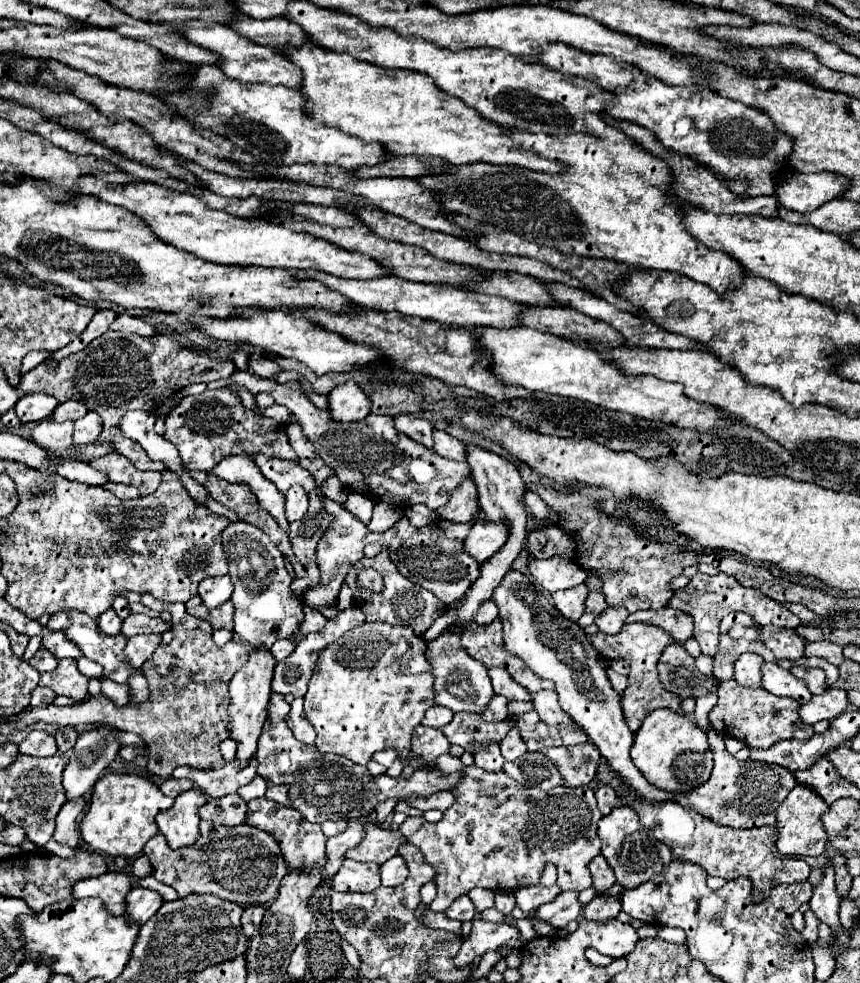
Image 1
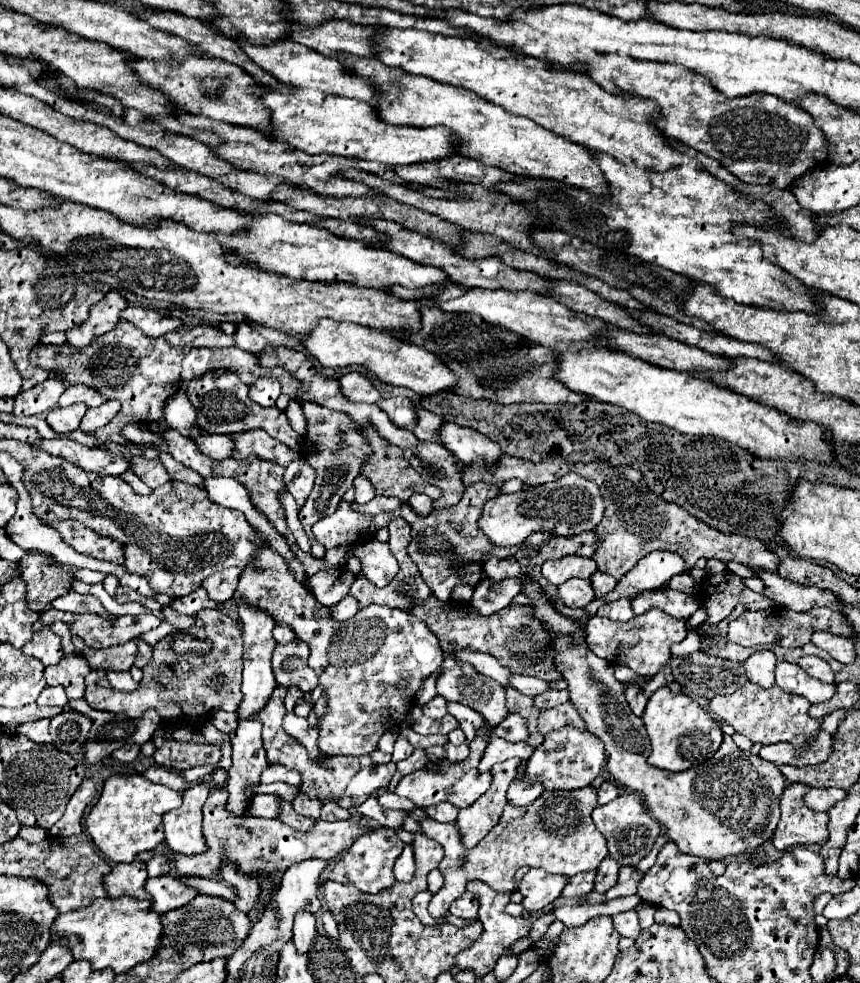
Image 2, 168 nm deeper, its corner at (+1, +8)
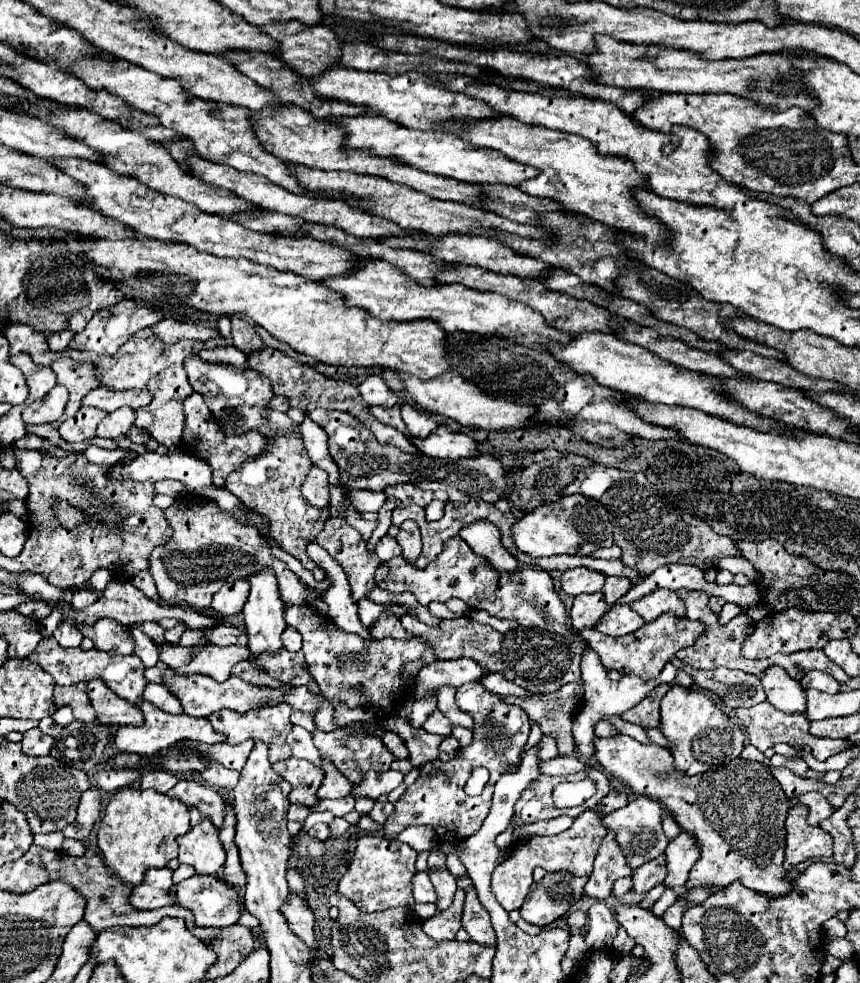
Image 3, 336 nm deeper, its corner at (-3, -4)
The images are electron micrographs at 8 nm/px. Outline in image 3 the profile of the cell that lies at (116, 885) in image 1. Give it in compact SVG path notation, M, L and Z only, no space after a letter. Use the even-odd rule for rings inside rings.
M154 868L146 872L146 882L142 886L136 886L130 904L134 904L138 910L156 910L162 906L174 904L172 896L172 870L170 868Z

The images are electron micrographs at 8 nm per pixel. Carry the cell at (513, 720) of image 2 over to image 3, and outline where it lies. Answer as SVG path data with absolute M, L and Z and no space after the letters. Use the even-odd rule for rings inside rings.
M544 736L544 738L540 740L540 756L542 756L544 760L550 760L550 758L556 758L556 756L558 756L558 748L556 748L554 738Z

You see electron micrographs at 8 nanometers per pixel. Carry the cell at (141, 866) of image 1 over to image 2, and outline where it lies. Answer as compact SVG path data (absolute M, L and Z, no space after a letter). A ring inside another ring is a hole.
M154 856L146 862L146 870L150 876L158 876L158 874L170 872L170 862L166 856Z

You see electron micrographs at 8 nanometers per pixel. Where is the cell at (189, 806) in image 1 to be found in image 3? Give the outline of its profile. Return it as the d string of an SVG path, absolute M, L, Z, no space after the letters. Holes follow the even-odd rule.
M202 820L198 826L190 828L182 838L178 838L182 864L190 864L198 874L216 874L226 862L226 850L218 840L218 828L210 820Z

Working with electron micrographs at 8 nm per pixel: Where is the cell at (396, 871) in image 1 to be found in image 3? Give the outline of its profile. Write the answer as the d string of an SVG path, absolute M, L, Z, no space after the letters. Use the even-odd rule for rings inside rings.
M418 872L414 876L414 898L416 898L416 902L430 902L430 904L436 904L436 900L438 900L434 886L426 872Z

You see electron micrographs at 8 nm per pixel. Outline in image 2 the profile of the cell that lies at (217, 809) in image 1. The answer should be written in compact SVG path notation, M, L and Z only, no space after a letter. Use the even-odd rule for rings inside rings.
M256 794L250 798L246 806L248 816L262 816L262 818L276 818L278 814L278 796L274 794Z

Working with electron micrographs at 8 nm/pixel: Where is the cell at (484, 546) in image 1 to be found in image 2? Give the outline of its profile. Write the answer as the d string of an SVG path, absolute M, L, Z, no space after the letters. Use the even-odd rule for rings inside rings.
M566 474L560 480L524 488L516 494L498 494L484 504L478 520L478 530L488 536L494 546L518 546L536 530L550 530L558 536L572 536L592 530L604 512L604 502L598 486L578 474Z

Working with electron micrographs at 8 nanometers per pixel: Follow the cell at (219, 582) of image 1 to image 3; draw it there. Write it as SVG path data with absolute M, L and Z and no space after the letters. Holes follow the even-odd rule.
M236 580L236 582L224 584L222 590L214 594L212 608L220 616L234 616L242 610L246 600L248 600L248 580Z

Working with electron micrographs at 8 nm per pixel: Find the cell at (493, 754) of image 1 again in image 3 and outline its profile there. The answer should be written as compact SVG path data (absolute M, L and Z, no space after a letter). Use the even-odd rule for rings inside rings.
M442 686L438 690L438 710L452 720L452 724L458 724L458 726L464 726L464 728L472 728L472 716L462 712L458 706L456 706L456 700L454 700L454 694L456 694L456 688L452 686Z

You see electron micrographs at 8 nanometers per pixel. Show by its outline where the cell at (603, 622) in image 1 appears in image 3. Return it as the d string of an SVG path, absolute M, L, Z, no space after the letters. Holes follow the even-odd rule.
M612 606L596 624L596 630L608 636L626 636L636 632L644 624L642 616L636 614L630 606Z

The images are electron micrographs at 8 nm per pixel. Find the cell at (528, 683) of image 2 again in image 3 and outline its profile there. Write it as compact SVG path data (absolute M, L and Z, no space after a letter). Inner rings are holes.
M488 672L480 678L480 684L488 690L488 692L494 692L498 696L508 696L508 694L520 694L520 696L526 696L528 692L522 690L520 686L516 686L514 682L508 682L506 678L502 678L502 674L498 672Z

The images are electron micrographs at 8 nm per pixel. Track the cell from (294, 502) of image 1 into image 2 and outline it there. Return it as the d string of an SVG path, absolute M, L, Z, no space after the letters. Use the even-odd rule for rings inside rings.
M302 460L302 462L294 462L294 466L288 466L284 472L284 484L288 488L288 492L294 496L298 506L304 506L306 498L312 492L314 486L314 470L312 466Z

